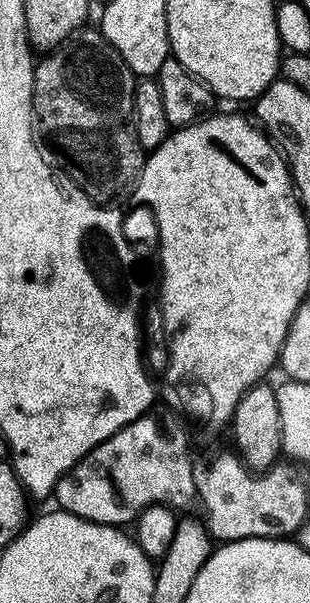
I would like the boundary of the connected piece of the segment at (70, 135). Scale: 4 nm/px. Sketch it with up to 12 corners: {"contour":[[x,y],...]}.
{"contour":[[101,30],[34,69],[35,140],[81,194],[142,171],[136,76]]}

